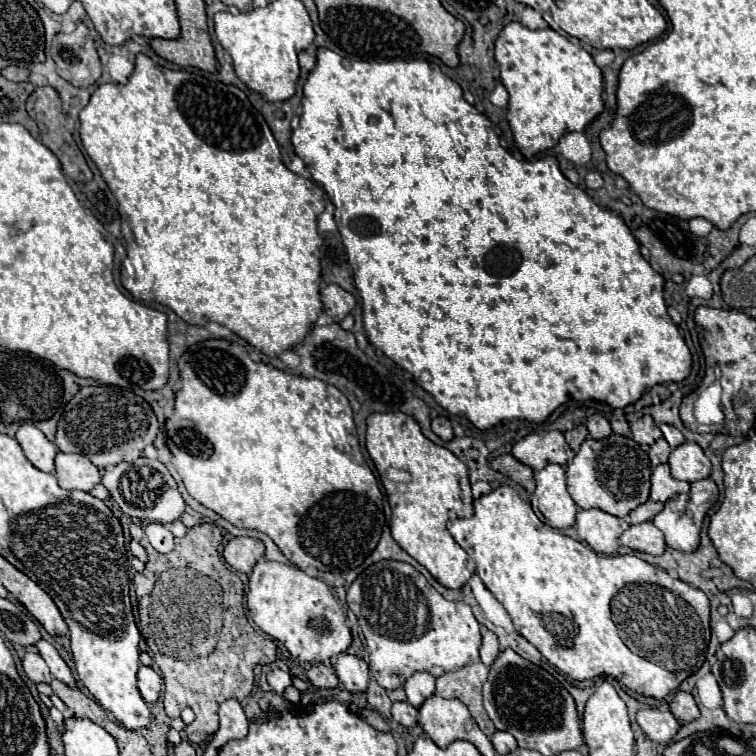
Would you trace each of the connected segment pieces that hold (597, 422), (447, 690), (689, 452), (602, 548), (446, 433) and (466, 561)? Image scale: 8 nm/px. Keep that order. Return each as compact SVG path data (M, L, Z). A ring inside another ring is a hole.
M593 414L587 420L587 430L589 430L589 436L595 438L595 440L603 440L603 438L607 438L613 432L609 422L607 422L607 418L603 418L601 414Z
M477 662L477 664L467 664L455 672L447 672L445 676L437 678L437 696L441 698L457 698L461 700L471 716L477 720L479 728L487 734L493 736L497 732L495 724L489 720L483 700L481 700L481 686L487 680L487 668Z
M685 442L677 446L669 456L669 466L671 474L685 482L703 480L711 474L711 462L697 442Z
M579 510L575 530L597 554L615 554L621 534L629 528L623 518L611 516L603 510Z
M437 416L437 418L431 422L431 428L433 428L433 432L435 432L443 442L449 442L449 440L453 438L451 422L449 422L449 418L445 418L445 416Z
M375 412L373 416L367 416L365 448L371 456L377 472L381 474L380 479L385 484L387 500L393 510L393 518L389 524L393 540L409 556L413 556L419 564L423 564L439 584L443 584L451 590L459 590L475 572L475 564L469 558L469 554L453 540L453 536L447 532L445 524L451 518L471 518L473 516L473 496L471 496L467 466L455 454L451 454L447 448L437 446L429 438L425 438L421 434L421 428L415 422L415 418L411 418L403 412L385 412L385 414ZM401 472L407 472L411 476L411 480L403 482Z

